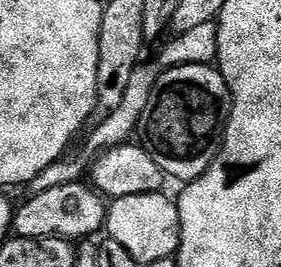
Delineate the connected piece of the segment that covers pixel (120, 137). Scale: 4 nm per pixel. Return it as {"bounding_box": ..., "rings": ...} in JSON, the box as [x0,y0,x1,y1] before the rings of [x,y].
{"bounding_box":[26,64,157,195],"rings":[[[141,64],[134,72],[134,76],[130,79],[130,85],[126,87],[126,96],[122,96],[122,104],[118,104],[118,108],[109,111],[104,123],[89,136],[84,142],[84,147],[77,154],[69,153],[60,159],[59,162],[50,164],[50,168],[46,168],[34,176],[34,180],[30,180],[26,184],[26,190],[29,195],[38,192],[46,192],[46,188],[58,188],[62,184],[70,184],[71,182],[81,181],[92,170],[98,158],[116,146],[122,146],[132,138],[131,134],[135,132],[136,125],[145,121],[148,105],[150,104],[150,96],[152,90],[156,87],[157,71],[152,71],[148,64]]]}

